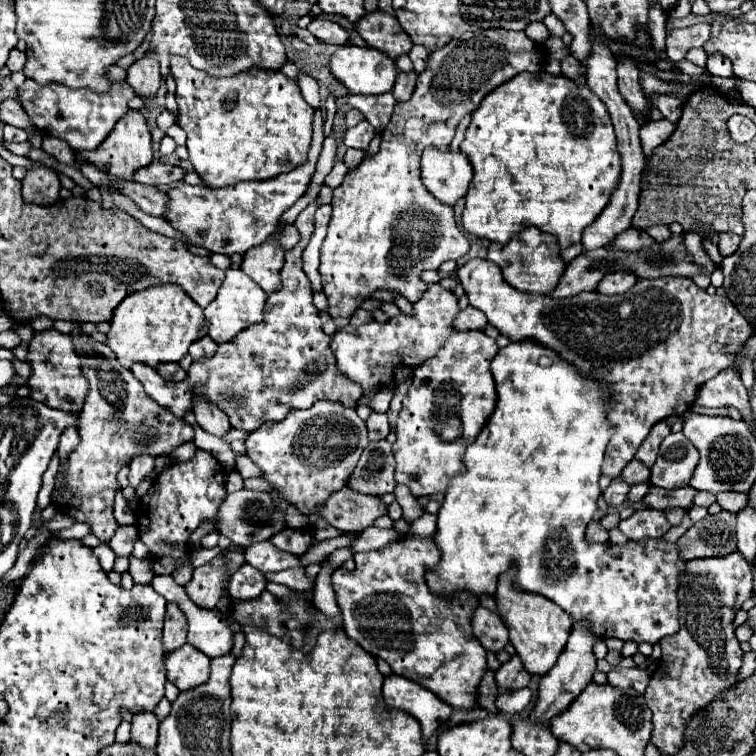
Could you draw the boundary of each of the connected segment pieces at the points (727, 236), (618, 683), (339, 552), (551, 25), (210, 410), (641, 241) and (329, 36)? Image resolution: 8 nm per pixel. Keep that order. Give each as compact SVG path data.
M720 233L718 249L720 249L720 253L722 253L724 257L726 257L726 255L732 255L732 253L738 249L740 241L742 241L742 237L736 235L736 233Z
M638 667L632 669L614 669L608 673L608 683L618 689L636 689L636 693L644 693L650 681L650 671L642 671Z
M342 547L342 549L336 549L332 555L330 555L330 561L332 561L332 571L338 569L344 561L348 560L348 557L352 557L352 551L350 547Z
M548 15L548 17L544 19L544 25L548 27L548 31L550 31L552 35L558 35L558 37L562 37L562 35L566 33L566 29L564 29L562 21L560 21L556 15Z
M198 399L196 405L194 405L194 415L196 415L196 423L204 431L208 431L208 433L212 433L216 437L224 437L232 429L228 417L216 405L212 405L208 401Z
M630 227L630 229L626 229L624 233L620 233L616 237L616 241L612 243L612 247L620 249L620 251L640 251L642 247L648 247L652 243L654 243L654 239L644 229Z
M314 17L312 23L308 25L308 31L322 43L328 45L346 45L348 43L348 31L340 27L338 23L324 19L324 17Z

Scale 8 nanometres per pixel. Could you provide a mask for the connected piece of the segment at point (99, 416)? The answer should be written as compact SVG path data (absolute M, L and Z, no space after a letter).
M80 331L72 335L72 341L78 355L100 357L104 359L104 365L98 369L82 369L90 383L90 393L80 413L80 445L68 455L68 461L56 475L56 499L52 501L52 505L64 515L74 517L80 523L88 523L90 533L94 533L102 543L110 543L118 527L112 513L114 497L120 489L116 473L124 465L130 465L138 455L170 455L182 443L194 441L194 429L184 419L174 417L172 413L168 413L168 409L156 405L156 401L146 395L140 381L116 361L114 353L106 345L92 341Z

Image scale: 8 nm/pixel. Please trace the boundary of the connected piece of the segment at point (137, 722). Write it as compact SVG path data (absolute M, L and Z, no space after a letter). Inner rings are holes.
M136 713L132 719L132 741L144 749L156 749L158 739L158 719L154 713Z

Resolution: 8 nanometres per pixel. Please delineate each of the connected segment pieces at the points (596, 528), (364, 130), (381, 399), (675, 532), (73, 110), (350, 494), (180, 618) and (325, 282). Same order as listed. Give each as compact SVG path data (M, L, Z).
M590 521L586 533L588 533L588 539L590 539L590 541L596 541L596 543L608 541L608 531L600 525L600 521Z
M362 121L362 123L358 123L356 127L350 127L350 129L346 131L346 135L344 135L344 145L346 145L346 147L352 147L352 149L362 149L362 151L366 151L368 145L370 145L370 141L374 139L374 135L376 135L376 129L374 129L368 121Z
M383 388L379 390L376 395L373 397L373 399L363 399L365 398L362 396L359 401L358 405L367 405L369 406L373 411L379 412L379 413L386 413L389 409L390 402L392 400L392 397L394 395L394 390L390 388Z
M686 513L682 523L680 523L680 525L674 525L674 527L664 535L664 539L674 543L674 541L678 541L678 539L680 539L680 537L690 529L690 527L692 527L692 521L690 521L690 517L688 517L688 513Z
M26 79L24 85L18 87L18 99L34 125L50 137L64 139L74 151L96 149L114 129L116 121L124 117L124 113L128 111L128 101L132 97L134 91L126 85L126 81L112 83L112 89L106 95L96 95L90 89L70 89L56 83L40 87L32 79Z
M342 487L332 493L324 505L320 505L318 513L340 531L358 531L370 527L376 517L386 515L386 507L374 495L360 495L348 487Z
M168 603L166 621L164 621L164 637L162 637L164 655L172 653L184 643L186 643L186 615L178 609L176 603Z
M486 29L468 41L450 41L446 47L430 55L430 67L420 73L412 99L406 103L396 103L392 121L382 133L380 153L374 157L366 157L356 169L348 171L342 185L334 189L332 219L328 225L328 235L320 249L318 271L322 275L322 289L328 299L328 313L336 321L338 331L348 325L360 303L370 299L378 289L396 291L410 303L416 303L420 299L420 293L428 289L428 283L420 279L424 271L438 269L444 261L460 259L470 251L470 241L466 233L458 229L452 209L436 201L436 197L432 197L432 193L424 189L422 181L418 181L420 155L428 145L436 145L440 149L448 147L458 121L466 113L474 111L494 87L502 85L514 75L522 71L538 73L542 69L544 57L544 49L538 49L536 43L526 37L526 33L504 29Z

